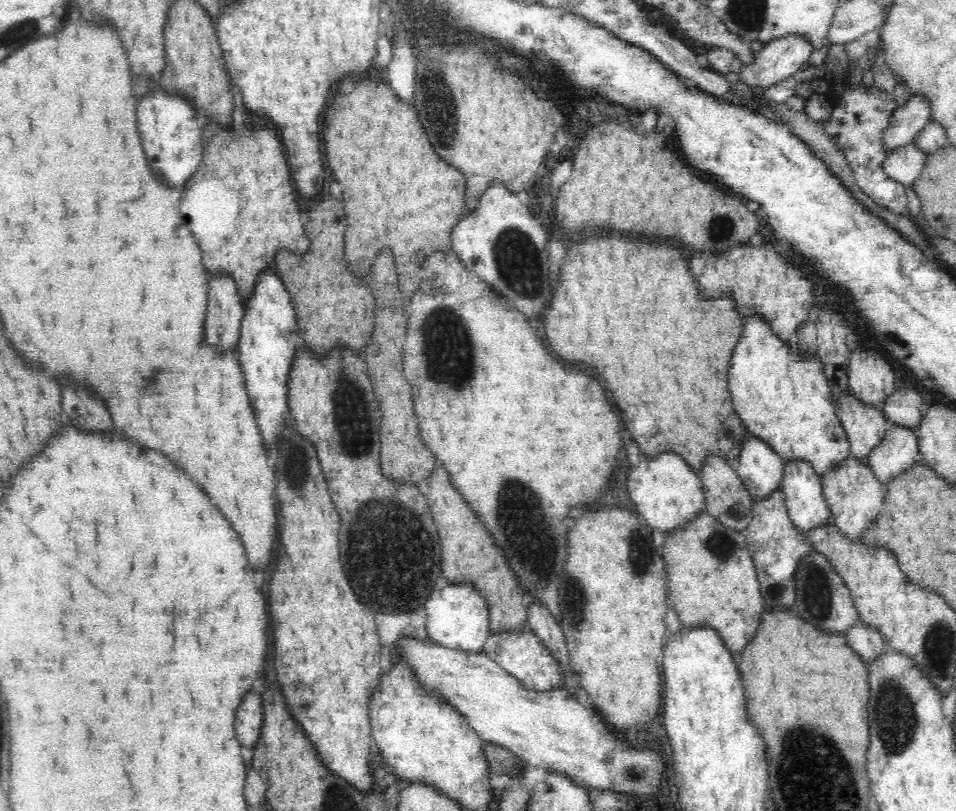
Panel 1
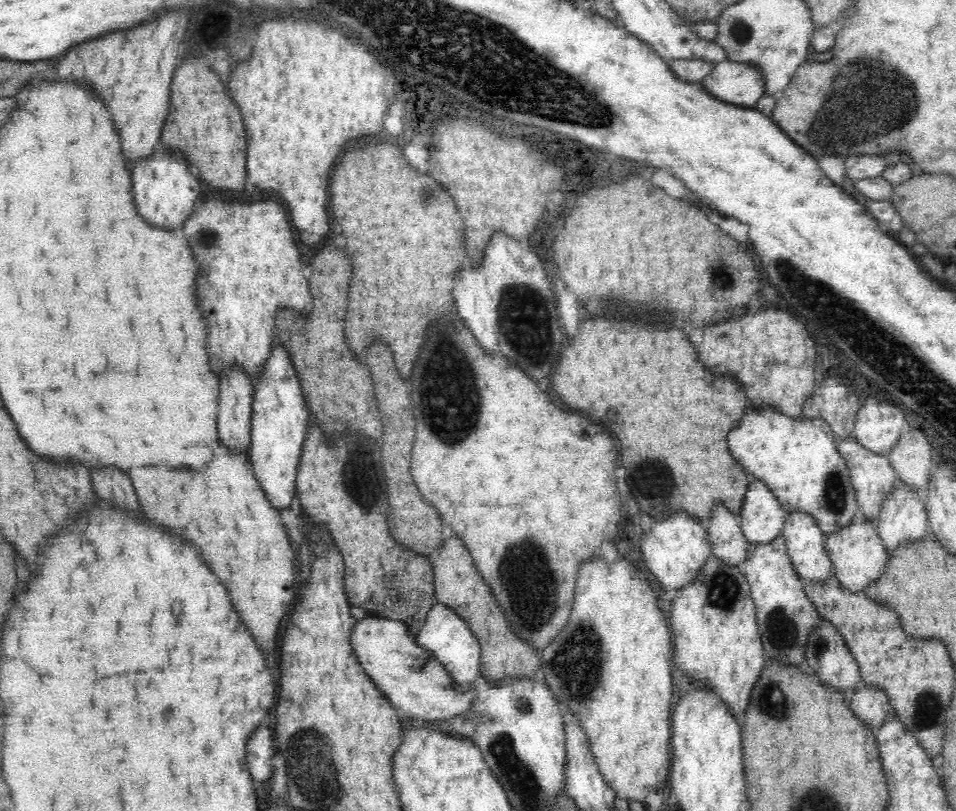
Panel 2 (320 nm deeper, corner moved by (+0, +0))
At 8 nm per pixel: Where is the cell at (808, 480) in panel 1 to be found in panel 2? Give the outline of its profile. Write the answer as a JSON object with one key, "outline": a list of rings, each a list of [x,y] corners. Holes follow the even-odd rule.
{"outline":[[[790,511],[786,513],[782,528],[788,556],[803,582],[822,580],[833,572],[824,548],[824,531],[816,522],[812,513]]]}

